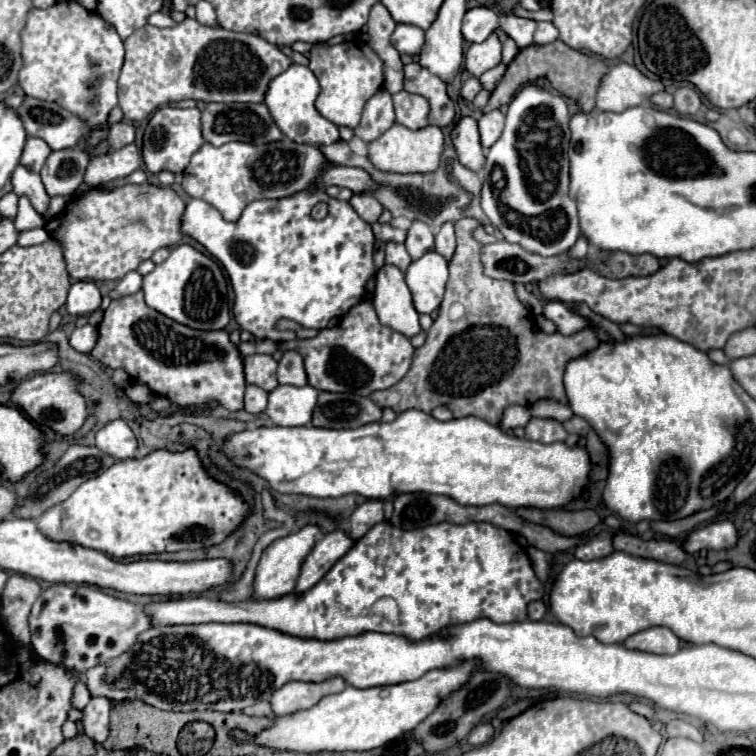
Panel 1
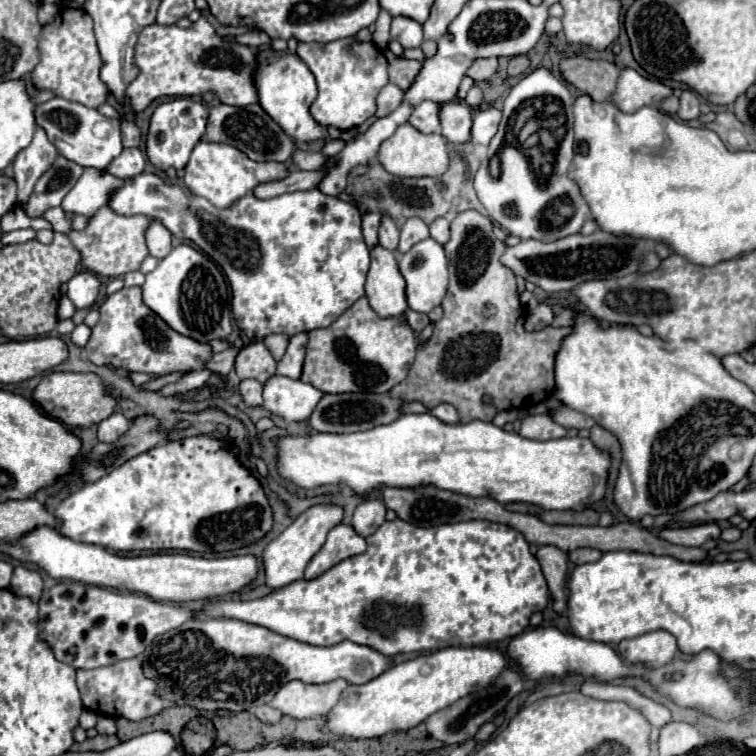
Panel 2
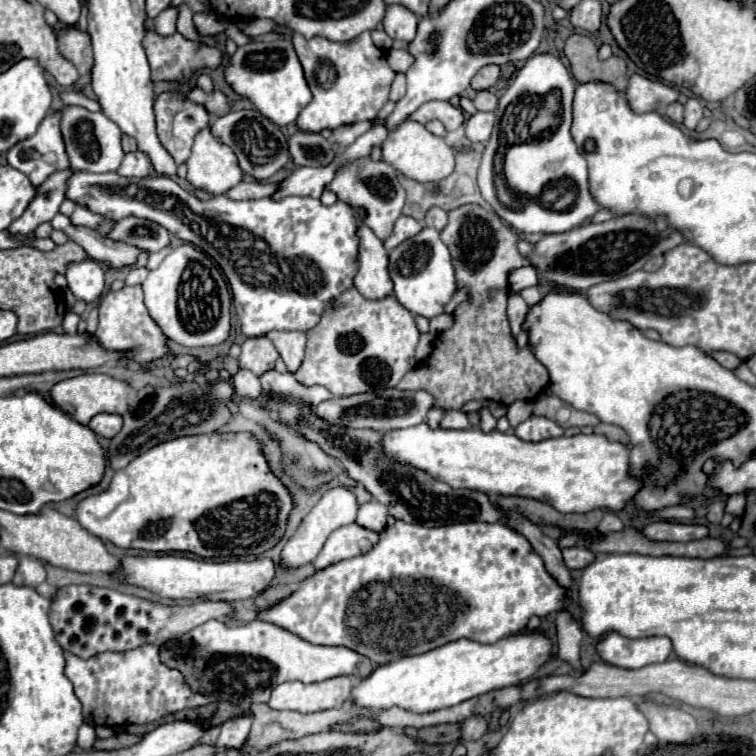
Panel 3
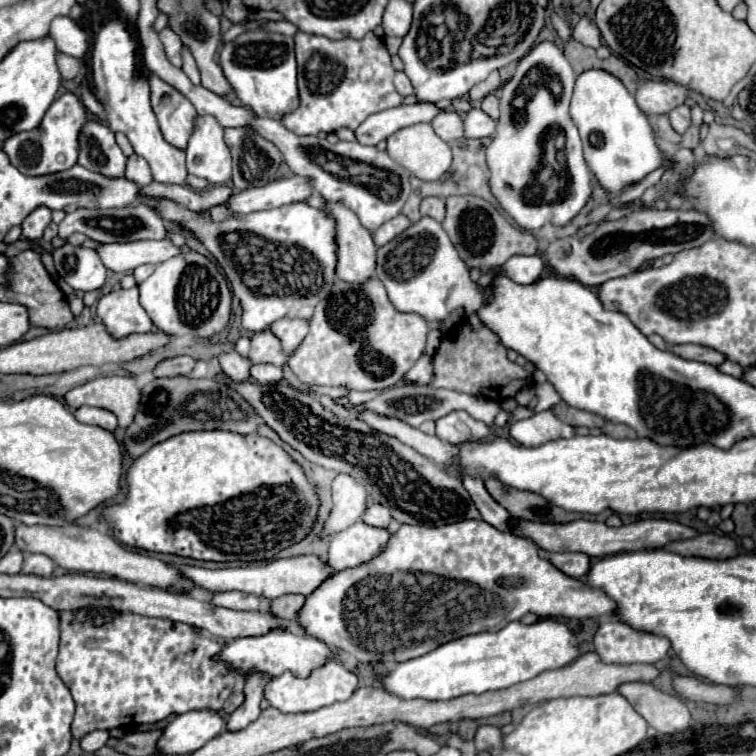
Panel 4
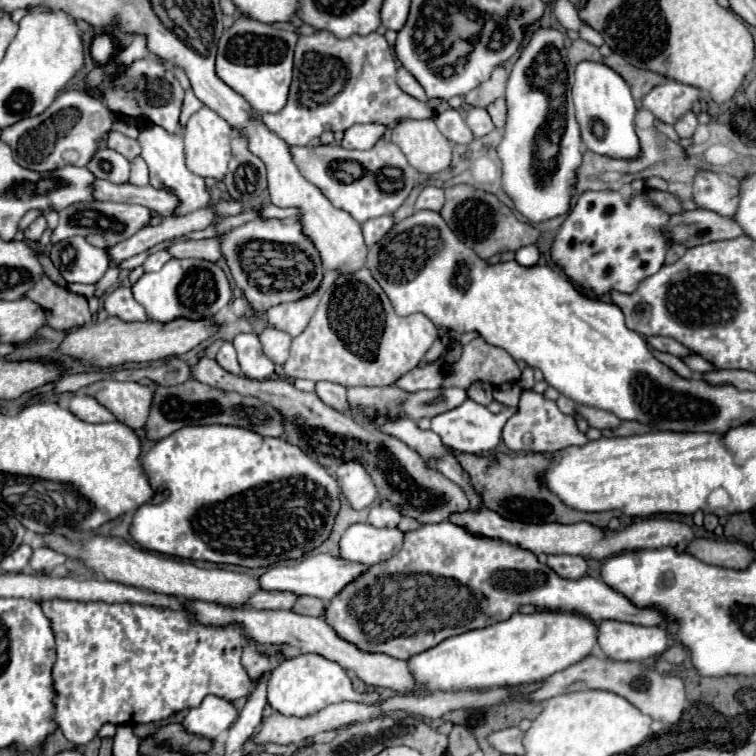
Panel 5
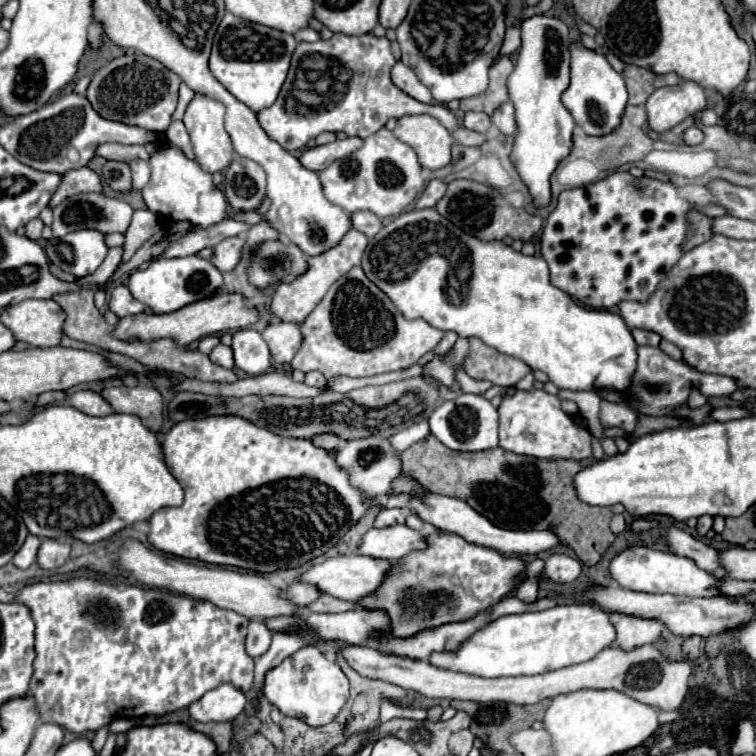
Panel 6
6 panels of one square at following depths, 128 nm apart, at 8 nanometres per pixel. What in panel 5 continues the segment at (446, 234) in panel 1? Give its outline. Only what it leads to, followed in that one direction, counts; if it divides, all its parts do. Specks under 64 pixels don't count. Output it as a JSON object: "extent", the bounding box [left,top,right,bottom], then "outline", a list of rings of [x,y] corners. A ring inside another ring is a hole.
{"extent":[416,186,444,212],"outline":[[[426,186],[416,200],[416,210],[438,212],[442,206],[444,206],[444,190],[438,186]]]}

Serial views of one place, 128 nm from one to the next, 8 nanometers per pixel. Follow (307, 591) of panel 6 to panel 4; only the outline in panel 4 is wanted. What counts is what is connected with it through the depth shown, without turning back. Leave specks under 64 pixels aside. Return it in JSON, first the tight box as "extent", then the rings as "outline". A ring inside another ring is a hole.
{"extent":[210,592,266,610],"outline":[[[218,592],[210,602],[232,610],[262,610],[266,600],[260,596],[248,596],[246,592]]]}

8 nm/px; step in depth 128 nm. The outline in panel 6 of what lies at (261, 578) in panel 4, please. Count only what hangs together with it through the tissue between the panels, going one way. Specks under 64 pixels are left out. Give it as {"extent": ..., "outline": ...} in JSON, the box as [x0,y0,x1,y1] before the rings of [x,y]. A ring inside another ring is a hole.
{"extent":[300,554,394,600],"outline":[[[350,554],[350,556],[336,556],[336,558],[328,558],[322,564],[312,566],[310,570],[306,570],[300,580],[302,582],[310,582],[314,586],[318,586],[322,592],[342,598],[342,600],[362,600],[364,596],[372,596],[378,592],[380,584],[384,584],[388,570],[392,568],[394,562],[388,560],[376,560],[372,556],[360,556],[360,554]]]}

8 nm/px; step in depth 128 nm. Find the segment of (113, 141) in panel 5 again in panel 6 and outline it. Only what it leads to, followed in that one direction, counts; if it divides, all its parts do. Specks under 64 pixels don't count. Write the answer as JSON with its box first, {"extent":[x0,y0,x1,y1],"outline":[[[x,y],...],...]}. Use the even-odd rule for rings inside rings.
{"extent":[96,144,150,160],"outline":[[[102,144],[96,148],[96,156],[102,156],[106,160],[134,160],[134,158],[148,158],[150,154],[146,152],[144,146],[126,146],[126,144]]]}

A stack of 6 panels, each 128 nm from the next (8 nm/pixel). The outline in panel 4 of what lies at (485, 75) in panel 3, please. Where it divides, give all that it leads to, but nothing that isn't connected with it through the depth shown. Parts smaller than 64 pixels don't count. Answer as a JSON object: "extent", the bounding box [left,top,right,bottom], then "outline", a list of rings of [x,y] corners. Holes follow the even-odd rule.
{"extent":[470,72,502,102],"outline":[[[492,72],[484,82],[476,84],[472,90],[470,90],[470,100],[476,102],[476,100],[482,100],[484,96],[488,94],[494,94],[498,88],[502,86],[502,80],[500,80],[500,74],[498,72]]]}

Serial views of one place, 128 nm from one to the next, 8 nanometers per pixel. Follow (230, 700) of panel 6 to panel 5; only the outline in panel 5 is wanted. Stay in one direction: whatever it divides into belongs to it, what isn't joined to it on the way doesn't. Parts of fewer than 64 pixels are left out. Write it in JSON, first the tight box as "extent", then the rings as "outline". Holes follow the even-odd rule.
{"extent":[182,696,238,738],"outline":[[[206,696],[200,706],[190,708],[182,726],[192,734],[202,734],[208,738],[216,738],[220,732],[228,730],[238,716],[236,706],[230,700],[220,696]]]}

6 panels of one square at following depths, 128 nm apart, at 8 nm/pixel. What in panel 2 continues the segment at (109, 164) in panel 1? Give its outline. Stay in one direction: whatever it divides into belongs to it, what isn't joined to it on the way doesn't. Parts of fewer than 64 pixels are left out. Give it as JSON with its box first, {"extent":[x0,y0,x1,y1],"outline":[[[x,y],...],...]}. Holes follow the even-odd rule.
{"extent":[106,148,146,180],"outline":[[[124,148],[122,154],[116,160],[112,160],[112,164],[106,168],[106,172],[126,180],[144,172],[144,166],[146,166],[146,156],[140,152],[140,148]]]}

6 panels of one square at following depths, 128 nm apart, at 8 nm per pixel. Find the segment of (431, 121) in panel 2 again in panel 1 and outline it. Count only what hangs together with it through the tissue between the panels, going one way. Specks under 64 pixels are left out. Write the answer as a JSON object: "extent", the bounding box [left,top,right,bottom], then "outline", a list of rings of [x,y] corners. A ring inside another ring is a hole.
{"extent":[392,90,430,130],"outline":[[[406,90],[398,92],[392,96],[394,98],[394,110],[396,110],[396,122],[410,128],[410,130],[420,130],[430,126],[430,104],[424,96],[410,94]]]}

